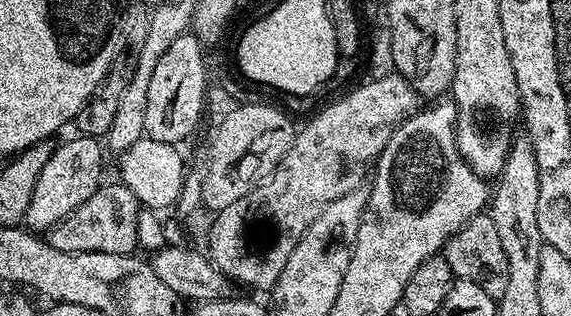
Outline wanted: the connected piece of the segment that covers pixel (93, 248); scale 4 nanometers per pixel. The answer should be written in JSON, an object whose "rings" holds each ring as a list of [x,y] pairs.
{"rings":[[[114,181],[108,185],[100,185],[73,213],[66,215],[57,225],[46,232],[45,238],[53,249],[61,249],[65,253],[121,253],[132,254],[139,247],[137,237],[137,221],[141,204],[137,196],[124,187],[122,182]]]}

